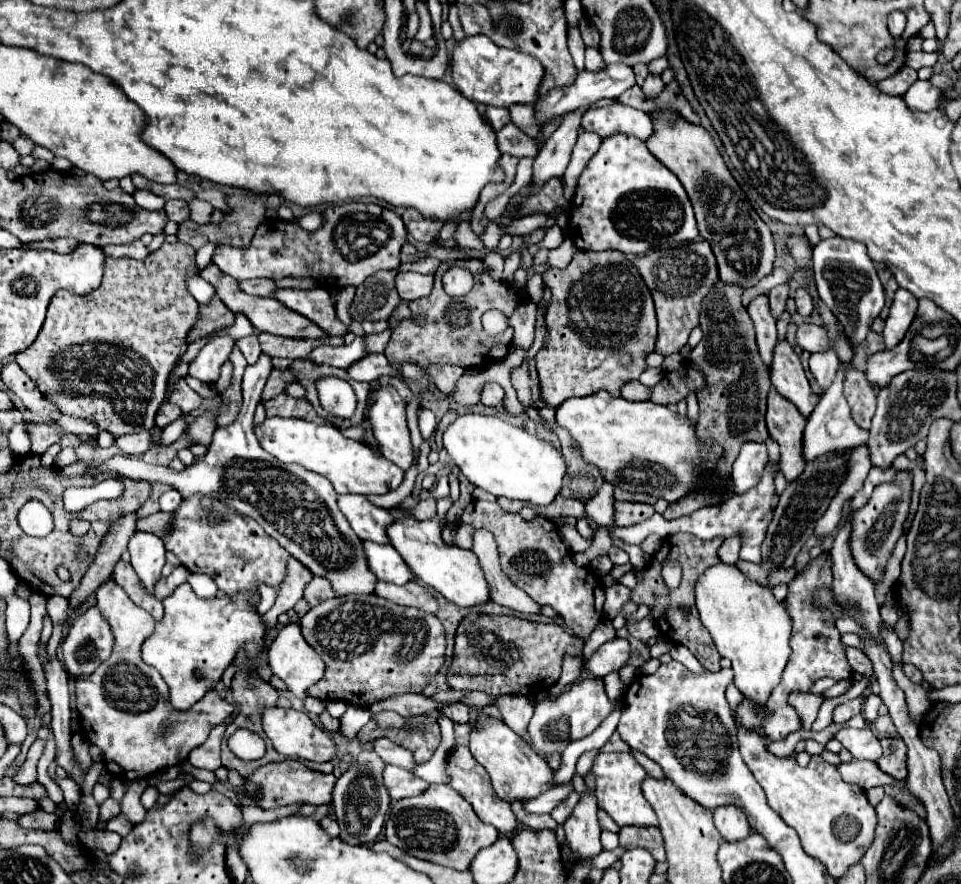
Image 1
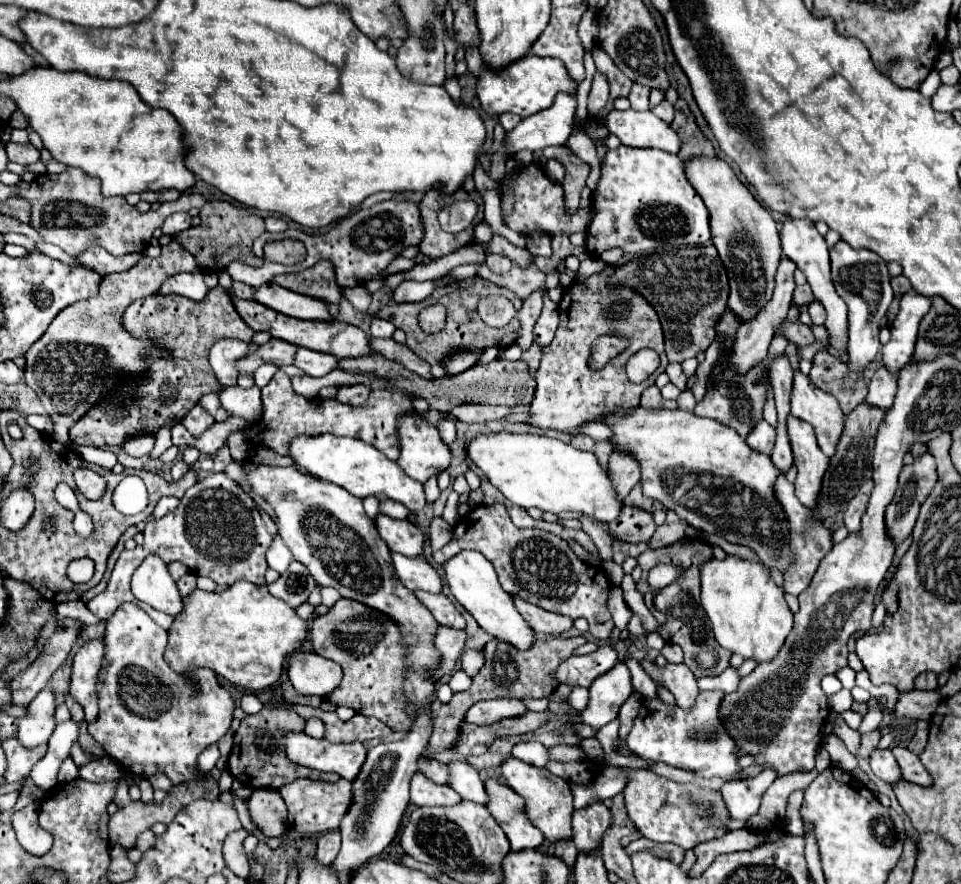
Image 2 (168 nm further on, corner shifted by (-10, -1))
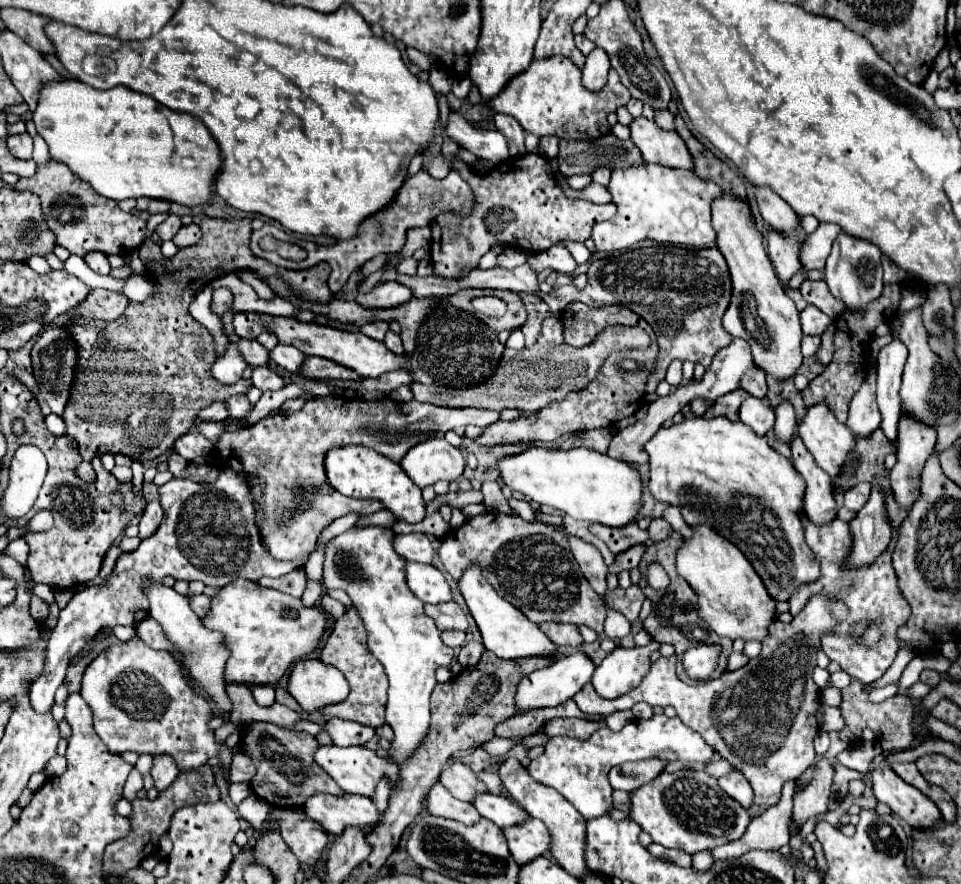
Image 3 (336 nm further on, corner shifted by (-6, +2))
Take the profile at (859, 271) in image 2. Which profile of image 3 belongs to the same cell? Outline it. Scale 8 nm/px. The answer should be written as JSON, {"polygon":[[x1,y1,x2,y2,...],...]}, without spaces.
{"polygon":[[840,232,834,240,832,254,826,260,824,268,824,280,830,288,830,292,842,300,852,310,866,308,868,302,876,300,882,294,882,264,880,264,882,252,876,244,870,244,868,240,850,236,846,232]]}

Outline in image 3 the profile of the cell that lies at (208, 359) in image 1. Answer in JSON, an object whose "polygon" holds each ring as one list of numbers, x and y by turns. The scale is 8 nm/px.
{"polygon":[[230,342,228,350,222,358,218,358,212,366,212,376,220,382,220,384,234,384,242,378,242,372,246,368,246,362,242,360,240,352,236,350,236,344]]}

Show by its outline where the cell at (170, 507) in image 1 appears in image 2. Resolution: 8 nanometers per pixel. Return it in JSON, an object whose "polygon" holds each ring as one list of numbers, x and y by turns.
{"polygon":[[162,497,162,499,158,501,156,509,154,509,154,517,158,519,158,517,168,515,170,511,174,511,174,509,178,507,178,503,180,503,180,499,178,499,178,497]]}

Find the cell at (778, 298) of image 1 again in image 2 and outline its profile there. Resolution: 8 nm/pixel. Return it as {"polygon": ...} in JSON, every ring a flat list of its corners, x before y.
{"polygon":[[808,283,802,285,802,287,796,287,796,289,794,289,792,303,794,303,796,307,800,307,800,305,808,305,808,303,812,303,812,301,814,301,814,295,812,295]]}

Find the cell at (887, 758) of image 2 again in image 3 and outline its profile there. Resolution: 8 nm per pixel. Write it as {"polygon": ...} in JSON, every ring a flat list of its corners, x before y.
{"polygon":[[890,768,872,772,872,788,878,802,890,806,912,830,930,830,942,818,936,804,914,786,906,784]]}

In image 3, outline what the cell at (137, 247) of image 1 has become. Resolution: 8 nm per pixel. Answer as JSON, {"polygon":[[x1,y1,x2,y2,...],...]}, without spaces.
{"polygon":[[90,252,90,254,84,256,84,260,94,272,110,274,110,264,108,264,108,260,106,260,106,256,102,252]]}

